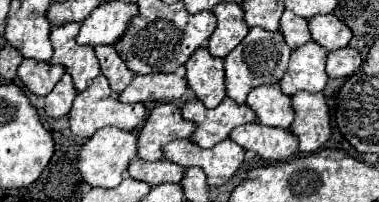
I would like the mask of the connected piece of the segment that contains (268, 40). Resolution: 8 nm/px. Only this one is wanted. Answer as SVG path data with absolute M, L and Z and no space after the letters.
M253 27L249 35L223 59L225 61L225 89L227 95L237 101L245 103L245 95L259 85L271 85L277 83L283 73L287 71L287 61L289 61L291 49L287 47L283 35L279 31L271 33L261 27Z

